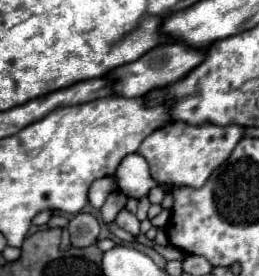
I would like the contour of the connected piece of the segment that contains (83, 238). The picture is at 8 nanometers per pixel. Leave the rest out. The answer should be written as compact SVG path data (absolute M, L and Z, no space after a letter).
M78 213L76 217L70 219L68 223L68 233L70 233L70 245L72 247L88 247L98 241L98 219L90 213Z

